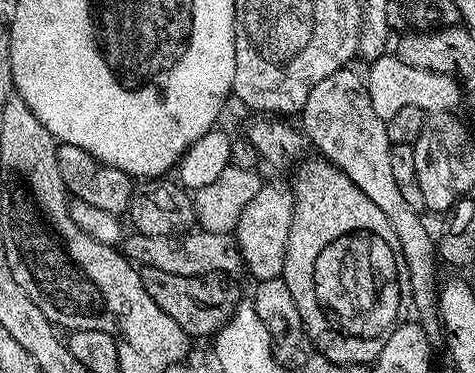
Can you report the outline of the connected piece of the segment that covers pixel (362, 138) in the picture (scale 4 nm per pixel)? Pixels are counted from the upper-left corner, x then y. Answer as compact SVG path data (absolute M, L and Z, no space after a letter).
M343 69L332 73L332 77L324 77L312 93L308 93L308 101L304 101L300 112L301 130L305 138L319 151L325 162L338 167L352 180L392 221L392 229L396 229L396 237L402 242L404 261L410 274L410 294L415 308L433 312L436 307L436 283L434 287L434 263L436 264L436 239L430 236L423 216L414 211L404 201L400 188L392 174L392 144L388 141L386 120L372 109L372 101L366 92L366 84L361 74Z

